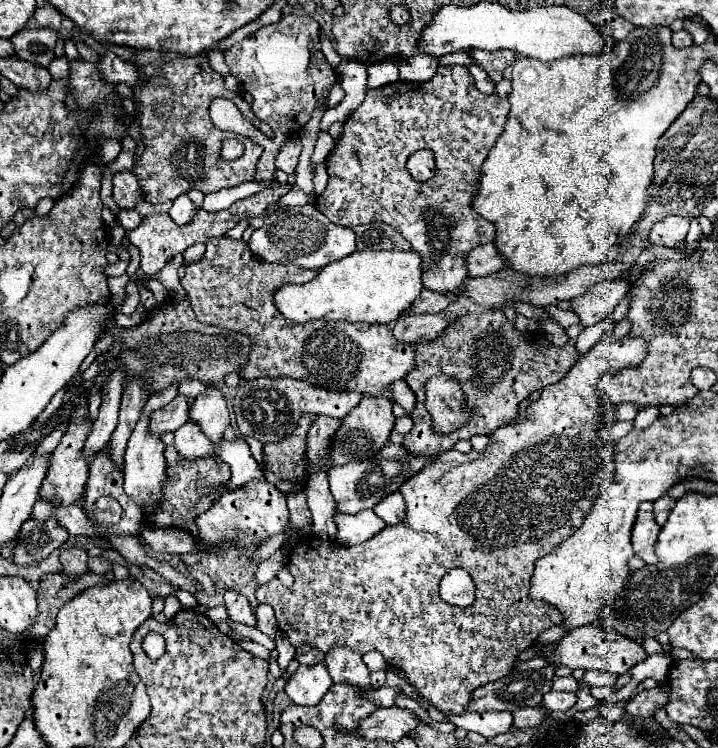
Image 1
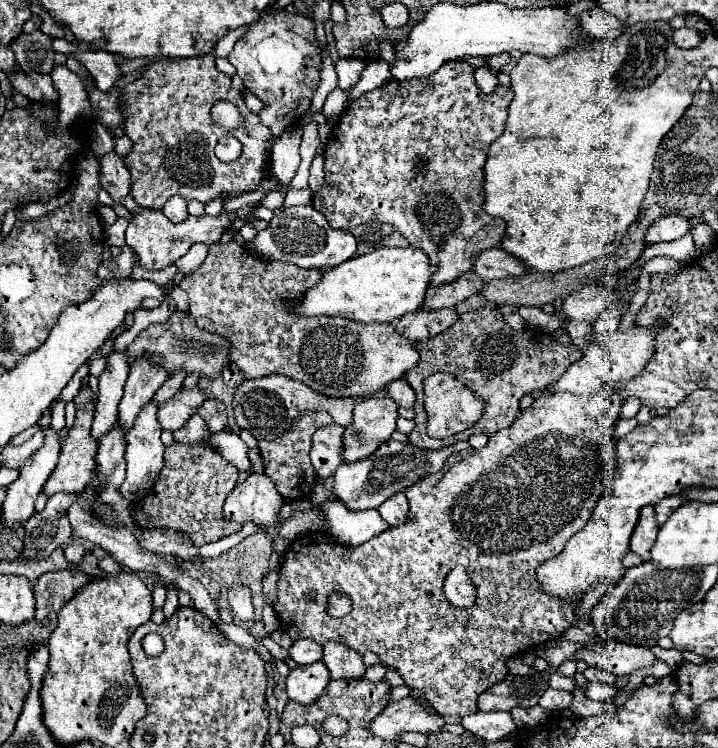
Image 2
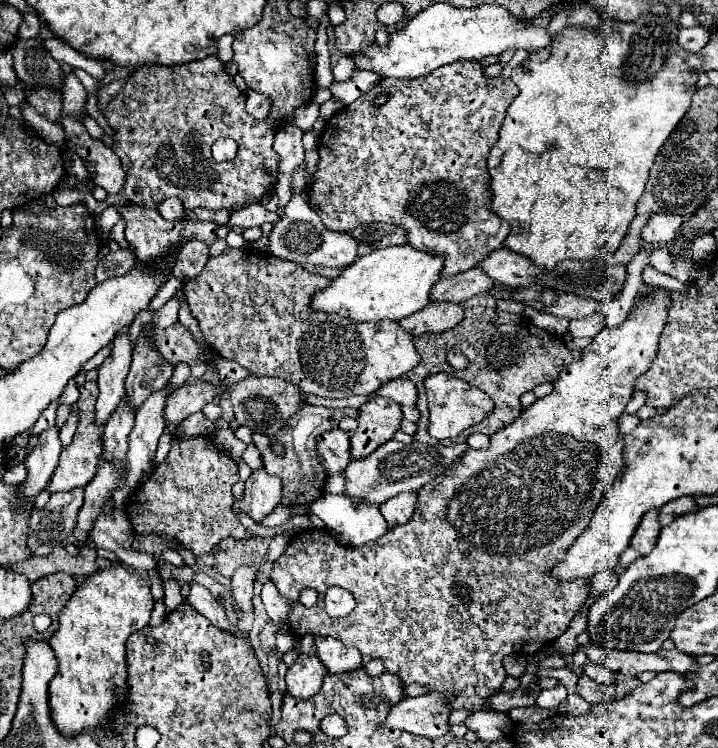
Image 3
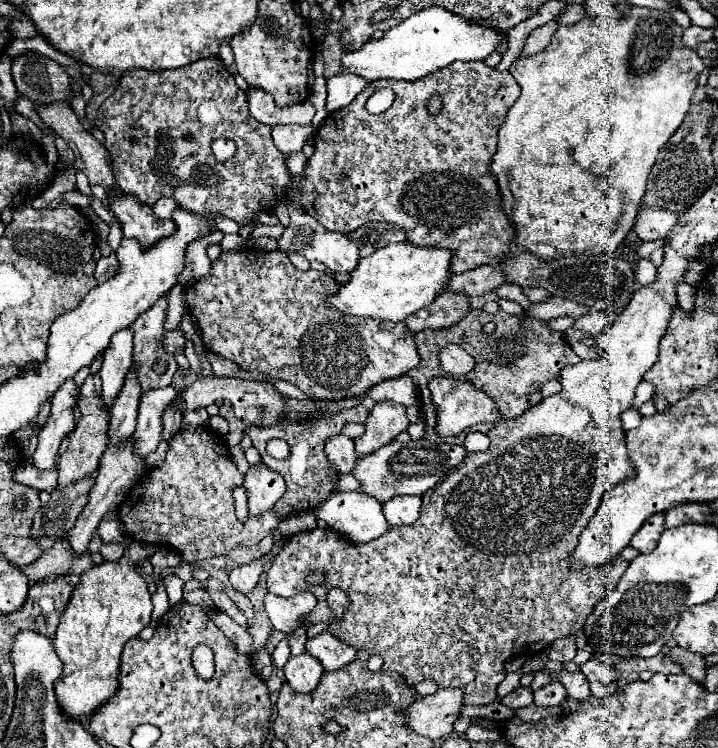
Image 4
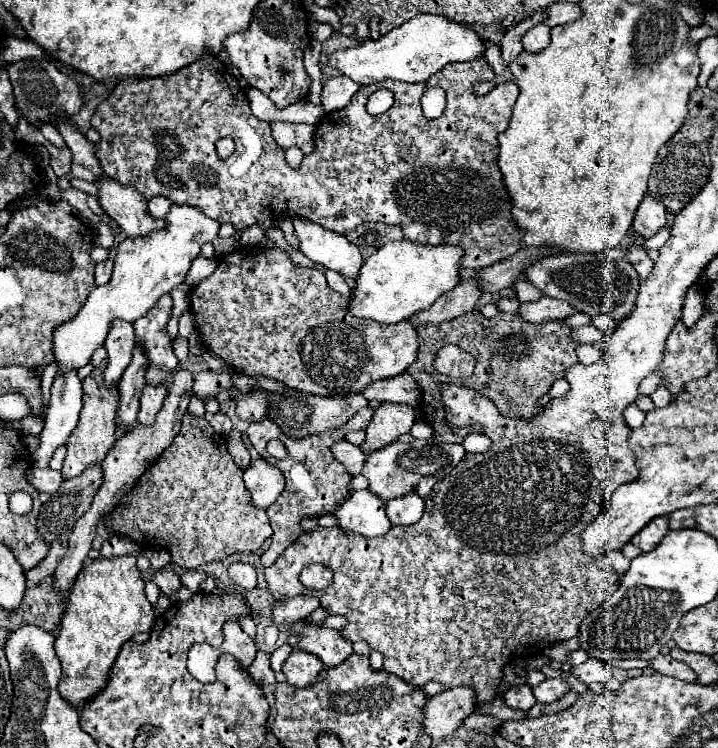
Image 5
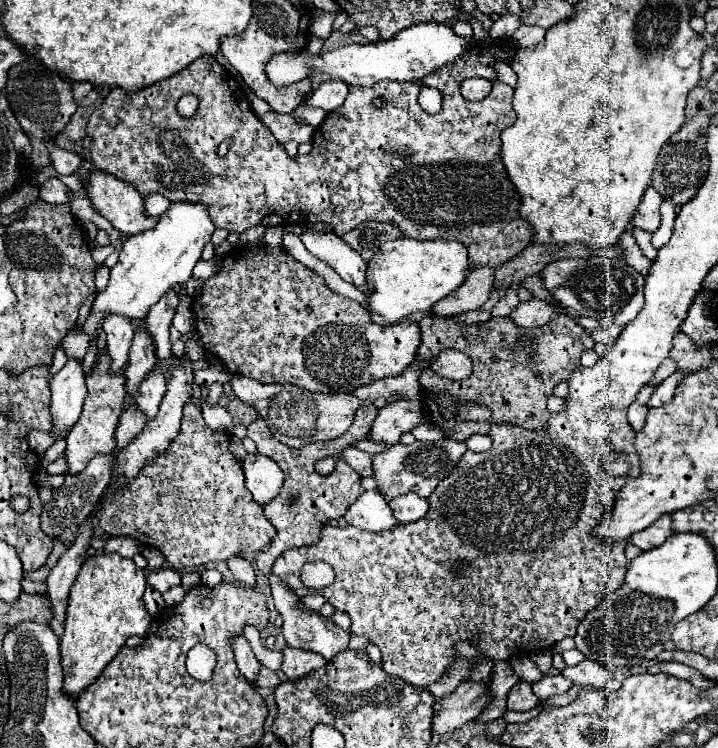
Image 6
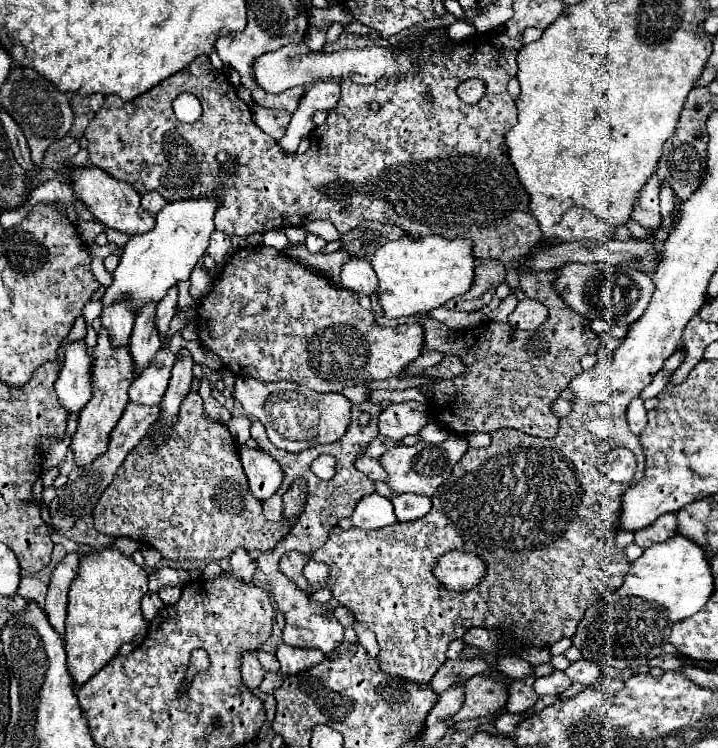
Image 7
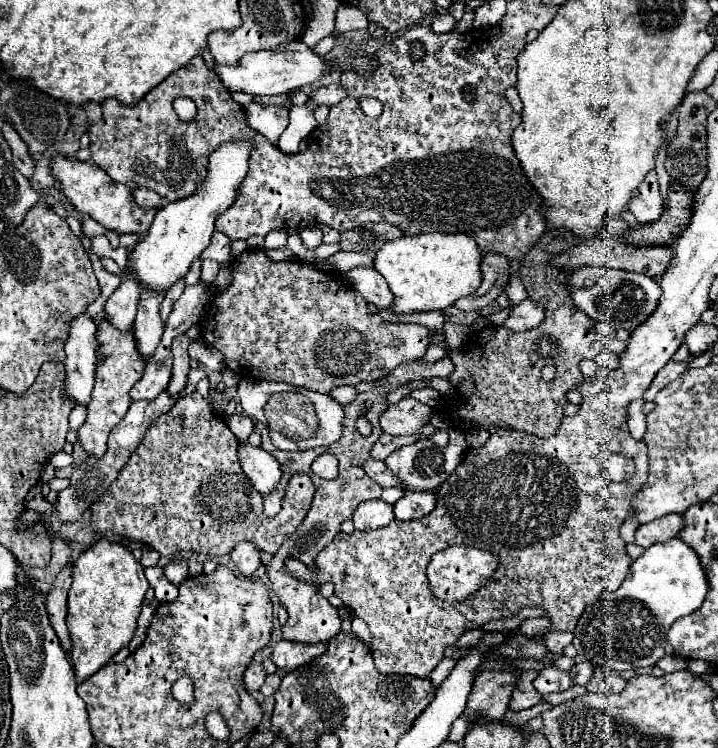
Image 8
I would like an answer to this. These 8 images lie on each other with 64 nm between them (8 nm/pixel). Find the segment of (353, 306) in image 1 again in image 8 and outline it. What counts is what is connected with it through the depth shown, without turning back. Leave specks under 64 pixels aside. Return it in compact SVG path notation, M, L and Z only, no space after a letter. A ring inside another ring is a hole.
M418 234L402 236L380 248L374 268L384 276L394 292L394 314L412 314L420 310L444 310L458 298L464 298L482 282L482 252L466 234Z

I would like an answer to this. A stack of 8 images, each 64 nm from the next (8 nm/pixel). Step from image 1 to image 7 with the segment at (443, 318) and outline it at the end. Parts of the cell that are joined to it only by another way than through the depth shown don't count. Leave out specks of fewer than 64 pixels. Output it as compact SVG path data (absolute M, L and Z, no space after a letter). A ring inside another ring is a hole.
M484 260L476 266L474 288L464 296L456 296L456 300L450 300L450 304L444 304L444 306L448 310L464 310L464 312L482 310L484 306L488 306L496 288L504 282L504 278L506 278L504 264L496 260Z

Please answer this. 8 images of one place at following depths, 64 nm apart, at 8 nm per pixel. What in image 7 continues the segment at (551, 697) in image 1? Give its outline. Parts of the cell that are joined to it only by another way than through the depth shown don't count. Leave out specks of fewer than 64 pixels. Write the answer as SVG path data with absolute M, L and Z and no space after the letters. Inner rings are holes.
M554 670L552 674L548 674L548 676L542 676L542 678L536 678L536 682L534 682L534 690L536 690L536 694L562 694L566 688L570 688L572 686L572 680L564 674L564 672L560 672L560 670Z

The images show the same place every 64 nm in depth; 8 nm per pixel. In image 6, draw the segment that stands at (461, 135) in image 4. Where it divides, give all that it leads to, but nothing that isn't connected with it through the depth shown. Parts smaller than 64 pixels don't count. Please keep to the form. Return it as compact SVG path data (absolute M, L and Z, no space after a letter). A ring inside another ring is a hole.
M500 38L498 42L490 42L490 46L482 46L474 40L464 56L440 66L440 70L428 74L424 80L382 80L368 88L348 86L344 104L330 112L314 130L312 152L296 158L290 158L270 130L260 124L248 104L246 92L238 88L236 78L212 56L200 56L200 60L192 62L176 76L152 84L152 88L142 88L132 96L124 96L120 90L110 90L104 102L92 112L86 126L86 134L92 140L90 158L98 170L126 180L138 188L142 196L158 192L170 202L206 204L216 228L226 228L228 232L242 234L258 224L280 226L280 222L326 222L338 236L342 236L362 222L376 220L396 224L408 238L446 238L464 242L472 266L500 266L518 256L534 238L532 226L518 214L520 194L510 182L500 158L500 134L516 122L516 114L512 108L514 90L498 80L494 64L510 62L514 52L516 46L510 38ZM466 78L490 80L492 92L482 102L468 102L460 94L460 84ZM422 86L438 88L442 92L442 110L436 116L426 114L418 104ZM186 92L200 98L198 114L190 120L180 118L176 112L176 102ZM374 98L382 98L384 106L374 108ZM224 138L230 138L232 144L228 154L220 158L216 150Z

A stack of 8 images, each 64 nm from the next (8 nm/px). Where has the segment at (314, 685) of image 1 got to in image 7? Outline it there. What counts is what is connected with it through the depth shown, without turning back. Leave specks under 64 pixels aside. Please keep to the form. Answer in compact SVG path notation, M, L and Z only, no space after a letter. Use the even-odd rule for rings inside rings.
M282 642L276 646L276 658L280 662L280 672L290 676L310 668L312 664L320 664L320 660L324 660L324 652L314 648L296 648Z

